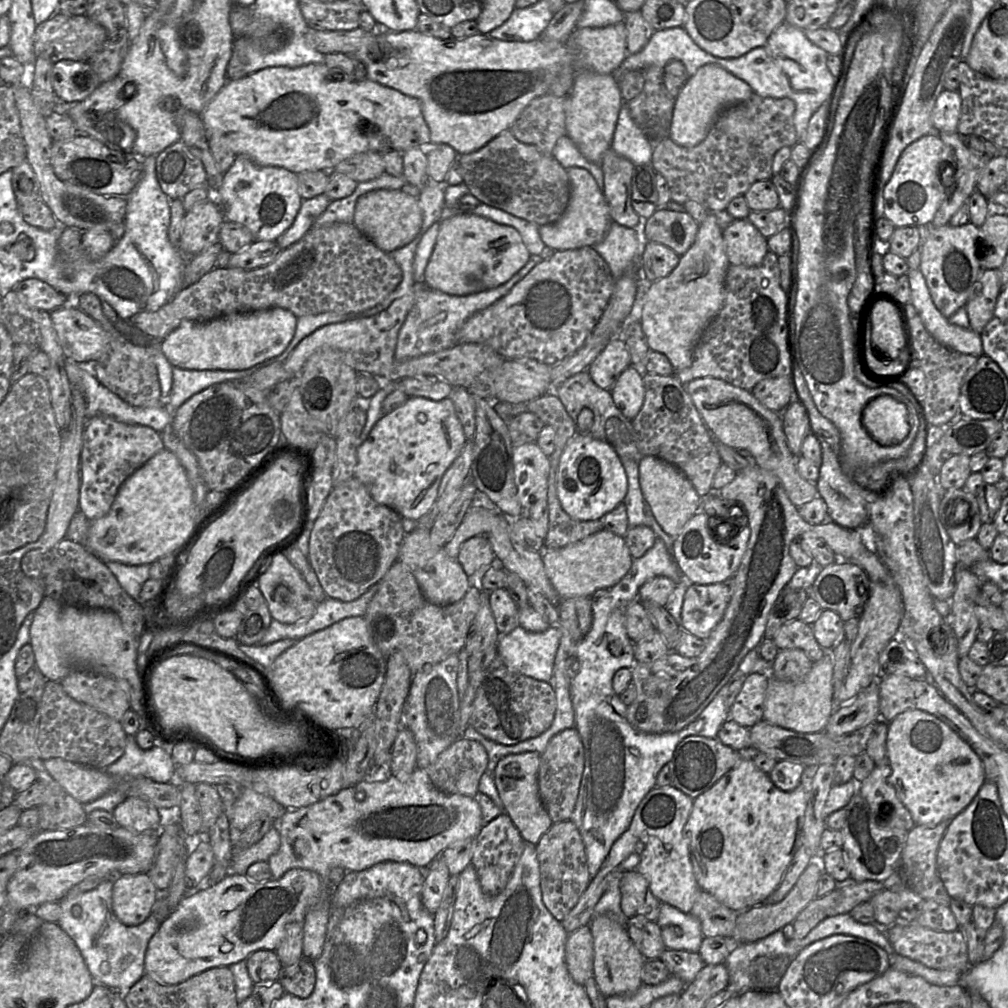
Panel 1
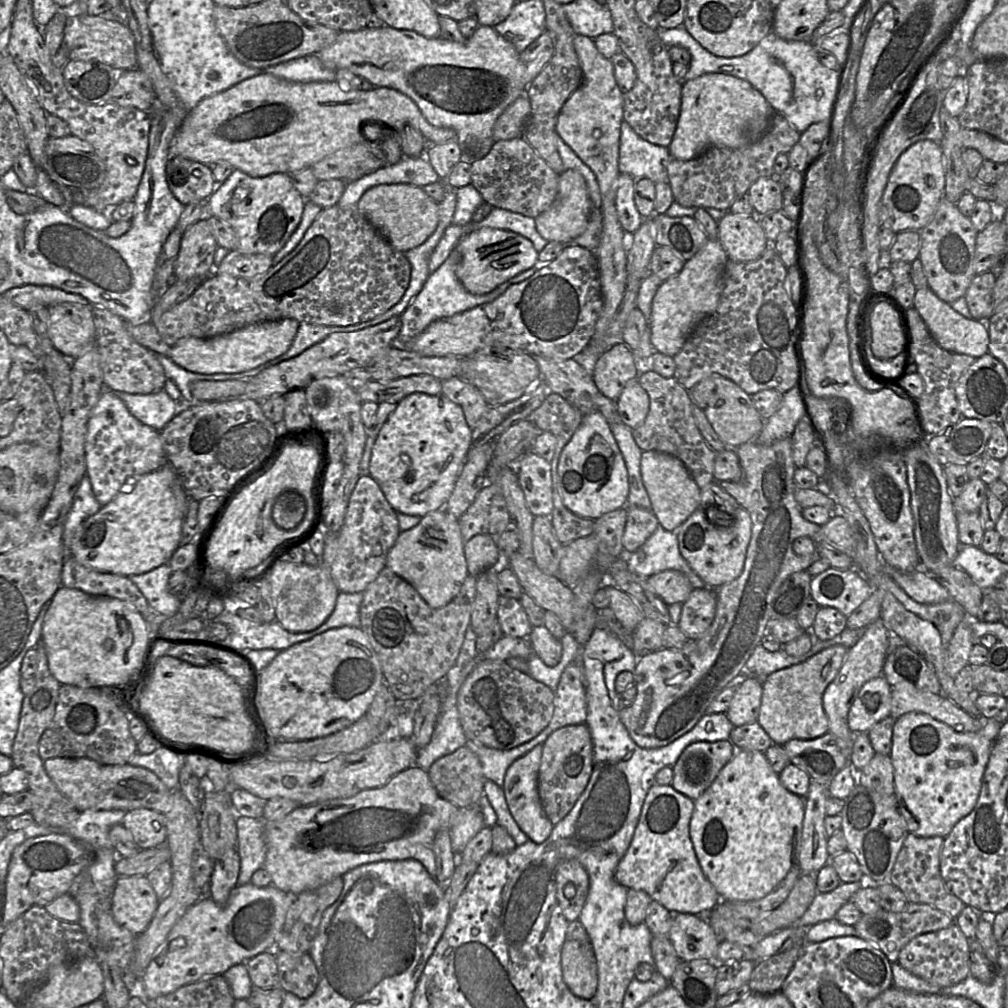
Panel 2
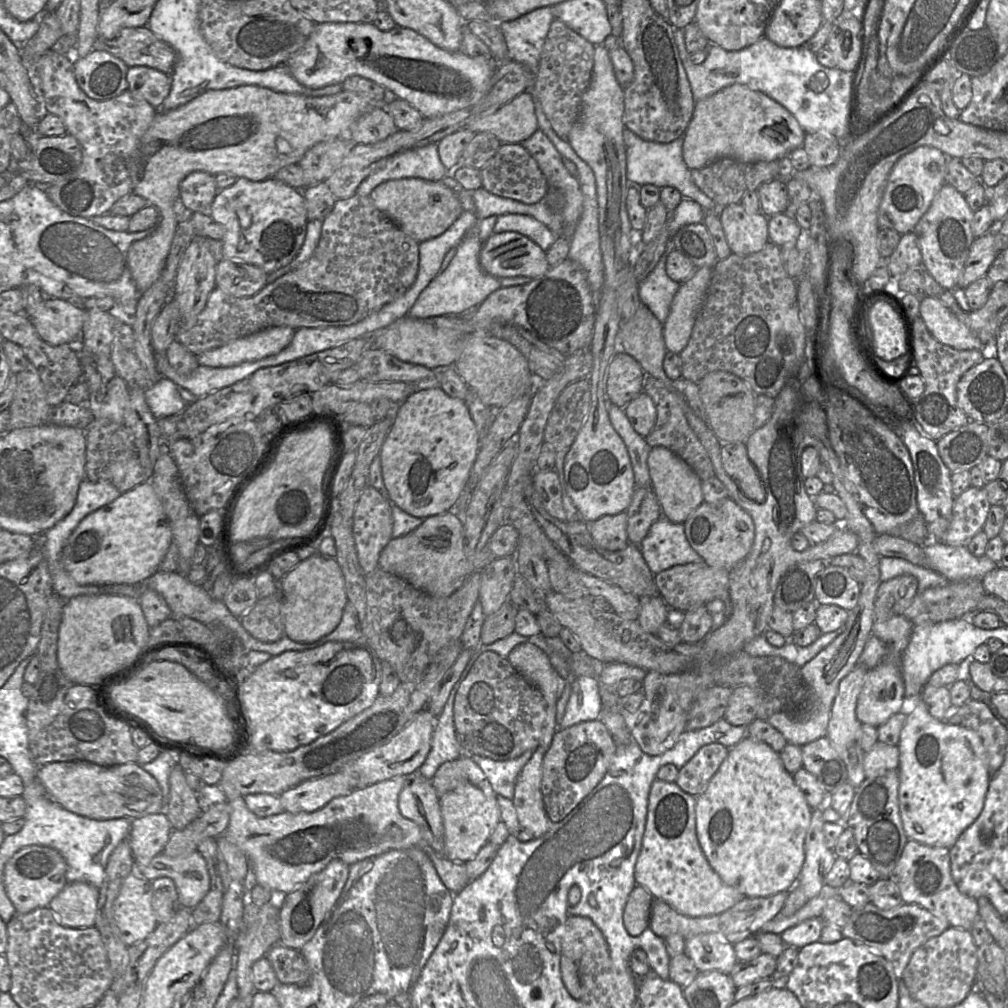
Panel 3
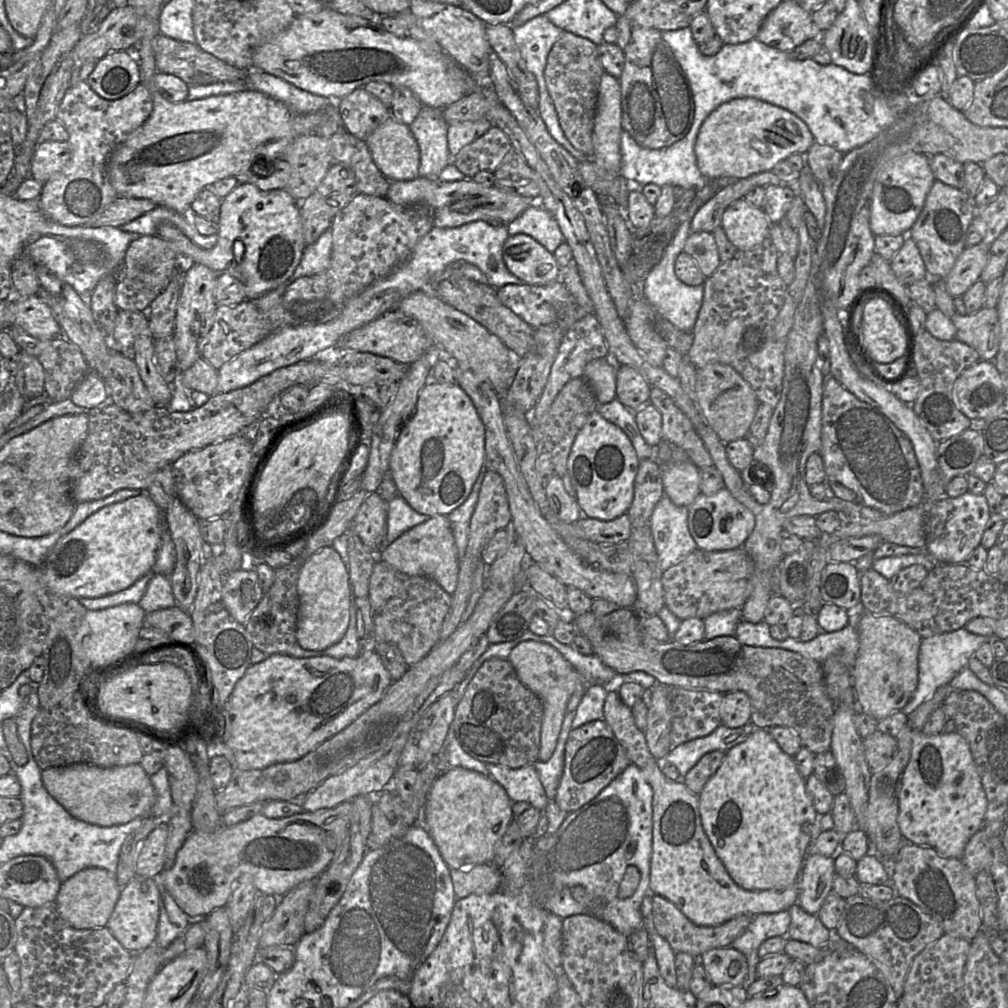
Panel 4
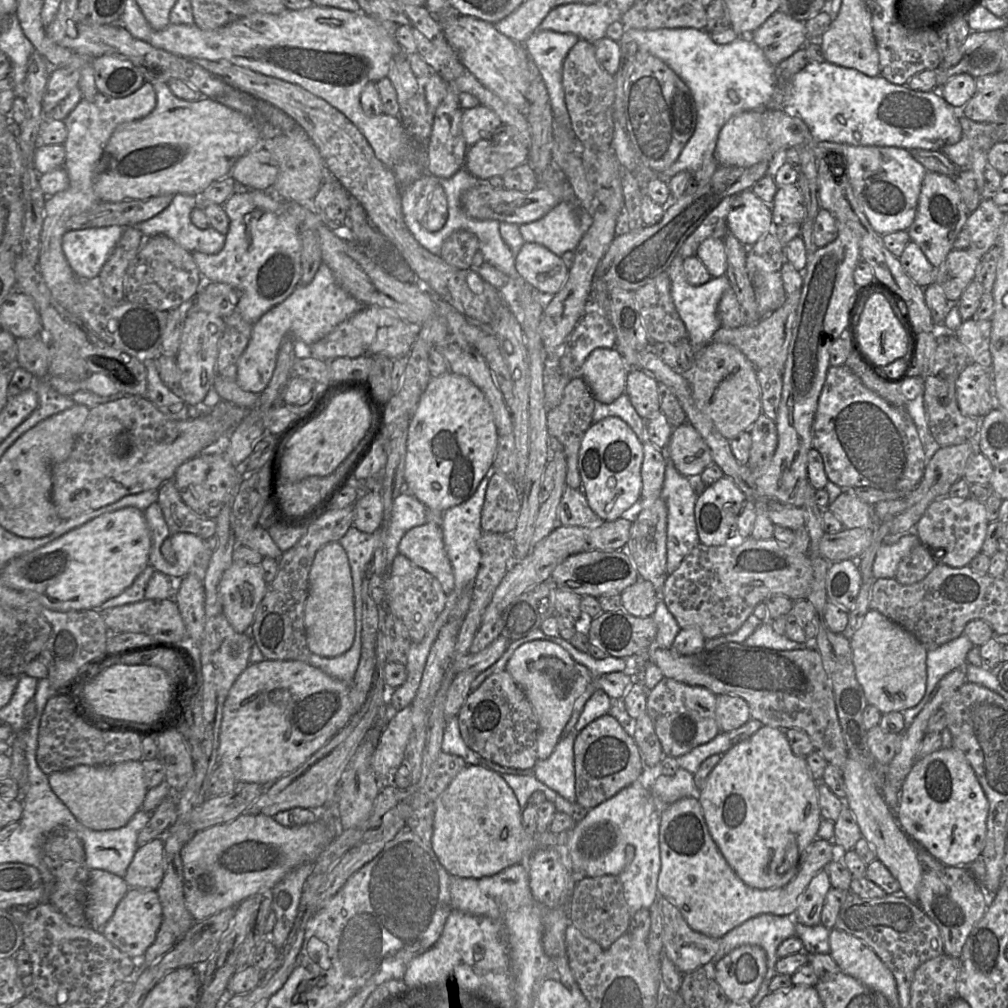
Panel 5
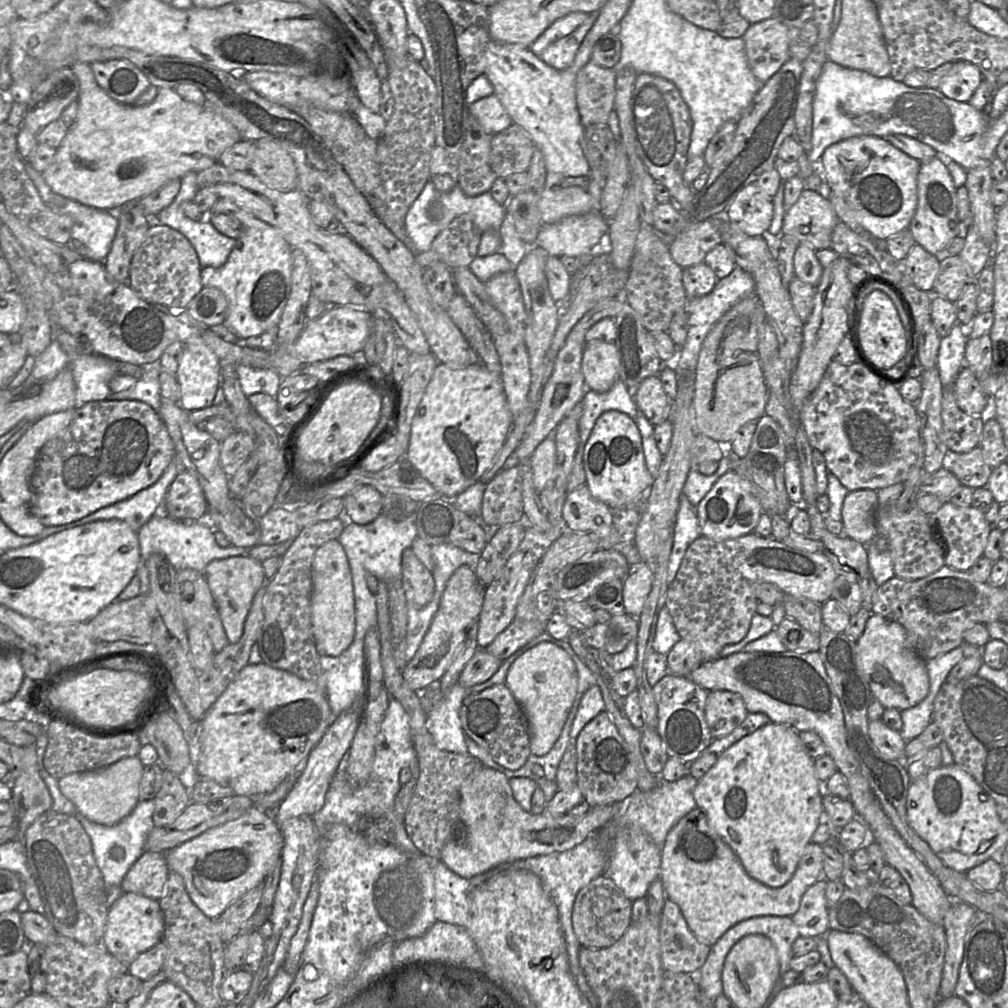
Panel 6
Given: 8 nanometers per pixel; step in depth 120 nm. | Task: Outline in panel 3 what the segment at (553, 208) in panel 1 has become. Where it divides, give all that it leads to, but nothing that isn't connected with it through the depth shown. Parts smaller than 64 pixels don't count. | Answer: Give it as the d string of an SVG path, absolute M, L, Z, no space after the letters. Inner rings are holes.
M501 144L496 154L480 170L482 188L499 197L536 204L548 193L549 185L536 160L522 144Z

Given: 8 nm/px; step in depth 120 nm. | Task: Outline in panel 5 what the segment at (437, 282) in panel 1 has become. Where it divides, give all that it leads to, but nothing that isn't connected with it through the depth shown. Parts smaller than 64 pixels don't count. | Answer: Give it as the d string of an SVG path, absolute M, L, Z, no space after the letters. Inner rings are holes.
M525 242L515 257L515 269L526 283L545 295L557 294L569 271L561 257L530 242Z

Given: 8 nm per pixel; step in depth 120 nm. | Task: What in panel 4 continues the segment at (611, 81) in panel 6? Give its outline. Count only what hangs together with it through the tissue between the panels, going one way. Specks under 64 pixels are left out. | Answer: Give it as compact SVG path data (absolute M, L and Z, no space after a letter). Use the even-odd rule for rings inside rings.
M564 31L552 46L544 69L548 93L558 115L559 124L572 146L591 158L593 128L600 80L605 72L597 47L590 40Z

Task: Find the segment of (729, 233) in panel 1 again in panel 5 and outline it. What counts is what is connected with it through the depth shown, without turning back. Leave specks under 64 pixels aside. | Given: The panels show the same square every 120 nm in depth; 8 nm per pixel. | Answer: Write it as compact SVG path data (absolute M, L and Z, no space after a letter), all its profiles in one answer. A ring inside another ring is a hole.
M745 190L733 200L727 227L740 243L750 247L773 231L771 205L764 203L752 190Z

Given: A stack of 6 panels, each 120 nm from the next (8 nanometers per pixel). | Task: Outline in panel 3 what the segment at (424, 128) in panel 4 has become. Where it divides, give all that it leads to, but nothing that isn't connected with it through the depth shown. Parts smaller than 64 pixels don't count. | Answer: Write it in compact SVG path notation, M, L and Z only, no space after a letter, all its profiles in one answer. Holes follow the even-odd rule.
M437 143L412 148L392 156L384 166L369 174L357 187L355 194L368 196L379 184L392 179L420 178L440 181L446 174Z

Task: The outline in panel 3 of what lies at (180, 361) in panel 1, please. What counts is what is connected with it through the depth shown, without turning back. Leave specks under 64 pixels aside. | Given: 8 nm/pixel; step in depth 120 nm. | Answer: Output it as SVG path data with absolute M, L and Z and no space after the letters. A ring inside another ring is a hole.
M276 326L236 339L224 346L196 355L200 366L231 367L275 355L292 341L295 329Z

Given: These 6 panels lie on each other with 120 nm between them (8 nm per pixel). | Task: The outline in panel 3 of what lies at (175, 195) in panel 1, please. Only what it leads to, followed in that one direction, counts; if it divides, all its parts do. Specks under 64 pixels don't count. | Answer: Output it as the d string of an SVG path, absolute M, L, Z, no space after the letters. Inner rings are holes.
M203 171L191 172L179 184L180 199L192 213L207 213L218 190L214 176Z

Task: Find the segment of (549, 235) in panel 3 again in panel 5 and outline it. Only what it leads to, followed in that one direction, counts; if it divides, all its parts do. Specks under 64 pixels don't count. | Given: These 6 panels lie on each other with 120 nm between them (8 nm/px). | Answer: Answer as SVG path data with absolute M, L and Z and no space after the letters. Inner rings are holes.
M576 202L559 203L539 220L519 225L522 238L525 242L537 243L546 247L559 257L567 251L575 251L590 226L590 218L579 209Z

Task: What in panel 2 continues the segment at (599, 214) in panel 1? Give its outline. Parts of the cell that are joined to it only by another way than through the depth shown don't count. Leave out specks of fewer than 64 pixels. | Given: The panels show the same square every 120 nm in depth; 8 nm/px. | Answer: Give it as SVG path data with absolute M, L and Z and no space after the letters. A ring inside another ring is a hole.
M565 170L559 176L558 193L551 206L535 218L537 232L548 242L571 244L587 229L592 202L583 176L575 170Z

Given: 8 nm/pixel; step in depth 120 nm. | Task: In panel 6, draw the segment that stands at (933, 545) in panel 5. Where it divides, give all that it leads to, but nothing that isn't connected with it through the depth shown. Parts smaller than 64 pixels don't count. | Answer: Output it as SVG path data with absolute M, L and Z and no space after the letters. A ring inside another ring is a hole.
M947 500L935 514L929 515L929 517L933 539L941 547L941 543L934 535L934 524L937 522L941 536L947 544L945 565L954 570L970 571L972 566L984 556L984 550L991 531L986 521L985 513L972 506L957 506Z

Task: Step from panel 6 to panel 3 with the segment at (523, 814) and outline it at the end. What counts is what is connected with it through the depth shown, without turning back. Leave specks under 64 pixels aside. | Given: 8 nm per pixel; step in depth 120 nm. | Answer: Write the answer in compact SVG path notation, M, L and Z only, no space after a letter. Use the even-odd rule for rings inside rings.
M467 783L439 797L444 825L445 857L453 862L473 860L489 842L489 837L501 821L496 797L486 796L482 790Z

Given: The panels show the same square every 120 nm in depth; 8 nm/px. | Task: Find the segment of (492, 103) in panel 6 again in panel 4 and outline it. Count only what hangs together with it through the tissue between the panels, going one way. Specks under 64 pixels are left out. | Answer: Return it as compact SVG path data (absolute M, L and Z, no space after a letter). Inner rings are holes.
M487 118L477 121L463 121L449 124L447 131L447 145L451 158L468 144L485 134L493 126Z

